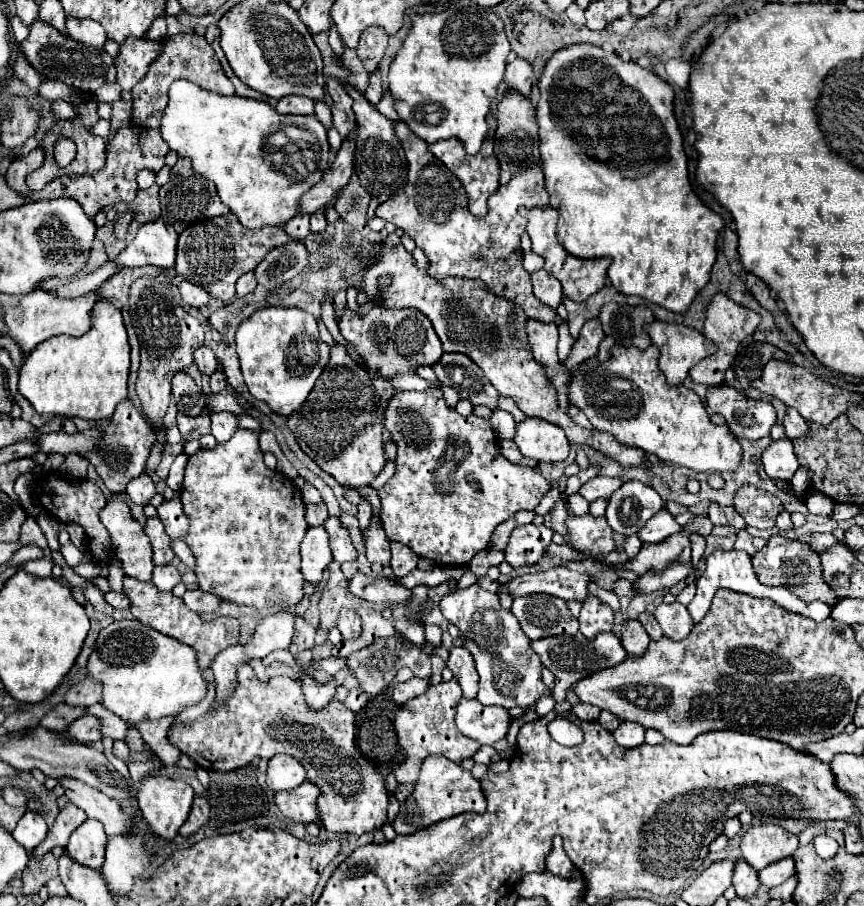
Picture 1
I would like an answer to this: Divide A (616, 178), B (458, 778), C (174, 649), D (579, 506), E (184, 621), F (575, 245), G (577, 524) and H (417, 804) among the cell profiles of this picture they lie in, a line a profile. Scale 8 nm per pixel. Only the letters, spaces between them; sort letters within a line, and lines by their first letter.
A F
B H
C
D
E
G

